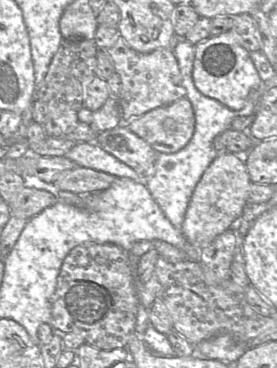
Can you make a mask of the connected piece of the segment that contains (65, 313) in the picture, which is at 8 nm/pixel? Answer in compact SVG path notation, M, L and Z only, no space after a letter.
M86 242L74 247L62 263L53 295L51 325L55 332L61 334L80 334L87 344L102 350L127 348L130 339L136 334L139 304L137 280L129 252L114 243Z

